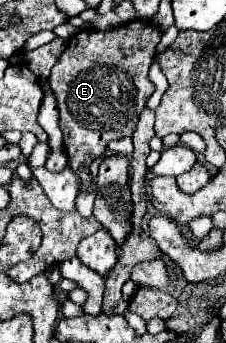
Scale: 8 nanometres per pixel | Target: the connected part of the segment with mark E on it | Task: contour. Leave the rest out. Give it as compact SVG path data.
M133 19L129 23L123 23L117 29L111 31L95 31L95 29L83 29L77 31L69 41L51 69L49 85L55 91L59 113L61 113L61 131L63 131L63 145L67 149L69 165L81 173L81 185L89 179L89 165L107 149L107 143L113 139L121 139L127 135L133 135L139 115L145 109L145 103L149 95L155 91L155 85L149 81L149 67L153 61L153 55L157 51L157 45L161 41L161 31L153 21L145 19Z

